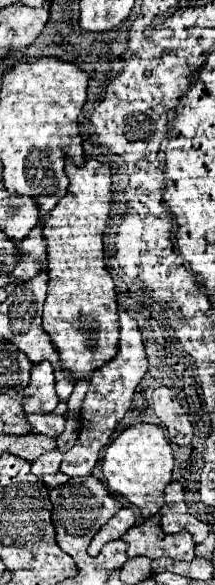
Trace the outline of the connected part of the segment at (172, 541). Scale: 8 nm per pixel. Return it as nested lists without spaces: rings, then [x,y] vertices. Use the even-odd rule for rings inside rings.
[[[161,513],[153,515],[151,519],[145,519],[143,525],[139,527],[131,527],[123,539],[127,541],[127,555],[135,557],[135,555],[147,555],[151,559],[157,557],[175,557],[175,559],[183,559],[177,553],[193,553],[195,541],[193,537],[189,537],[189,533],[181,531],[181,533],[173,533],[167,535],[161,529]]]

